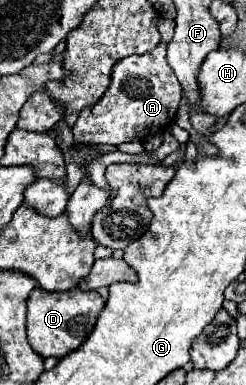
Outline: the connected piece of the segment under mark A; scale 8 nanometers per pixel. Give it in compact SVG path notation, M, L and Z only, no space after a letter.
M162 16L158 24L164 24L164 28L160 28L160 44L148 54L134 54L118 60L112 68L112 80L104 96L94 106L88 106L78 114L78 120L72 126L74 140L78 144L118 146L122 142L140 142L146 136L162 134L172 124L182 98L178 78L166 62L166 46L174 36L174 20Z

